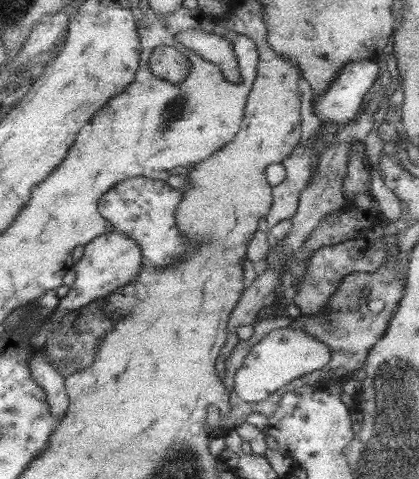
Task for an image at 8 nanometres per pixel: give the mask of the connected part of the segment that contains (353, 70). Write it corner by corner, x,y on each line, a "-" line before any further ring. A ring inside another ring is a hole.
365,59
347,61
347,64
340,68
335,78
329,83
329,86
311,101
312,113
321,121
331,121
340,126
345,126
361,111
362,96
368,91
372,82
378,79
377,73
381,71
381,67
380,63

